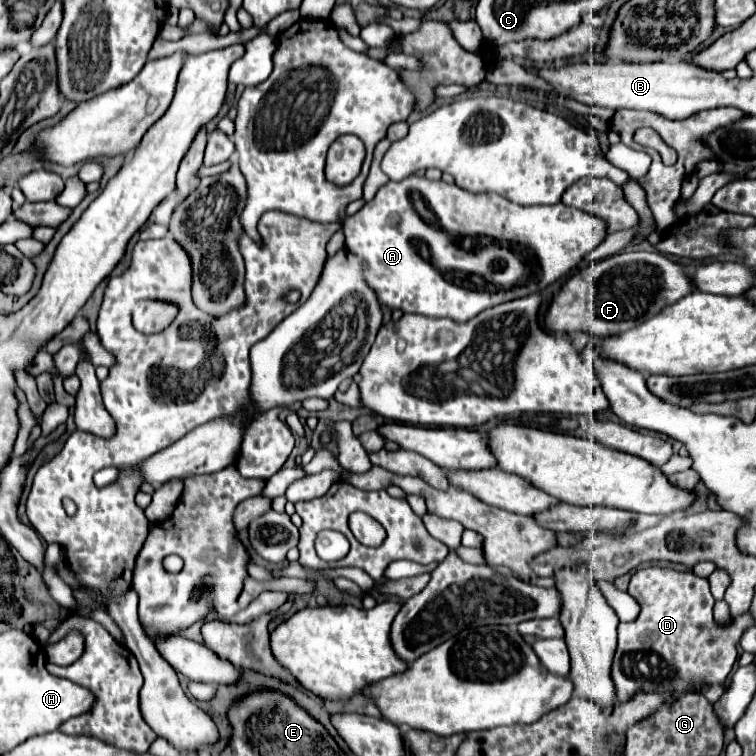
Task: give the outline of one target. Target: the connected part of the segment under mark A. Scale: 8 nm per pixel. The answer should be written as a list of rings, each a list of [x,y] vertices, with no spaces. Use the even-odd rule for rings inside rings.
[[[408,175],[402,181],[388,181],[384,187],[380,187],[380,191],[376,193],[376,197],[372,201],[368,201],[356,215],[348,217],[342,225],[342,231],[346,235],[346,249],[362,259],[364,265],[364,277],[368,281],[368,287],[374,289],[380,305],[396,311],[400,309],[402,313],[416,313],[416,315],[424,315],[424,317],[448,317],[456,323],[464,323],[472,317],[476,317],[478,313],[482,313],[482,309],[490,309],[496,307],[500,303],[506,301],[514,301],[520,297],[528,297],[532,293],[544,291],[548,285],[552,285],[554,281],[562,279],[568,271],[572,271],[594,247],[598,247],[606,235],[608,235],[608,223],[602,217],[584,213],[576,207],[568,207],[564,203],[556,203],[556,205],[532,205],[532,207],[522,207],[516,205],[512,201],[508,201],[502,195],[496,193],[472,193],[472,191],[464,191],[462,187],[458,187],[456,183],[446,183],[442,179],[432,181],[426,175]]]

